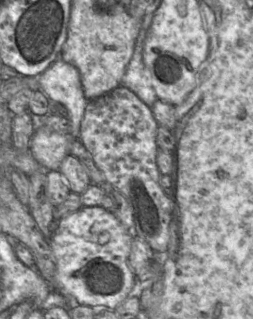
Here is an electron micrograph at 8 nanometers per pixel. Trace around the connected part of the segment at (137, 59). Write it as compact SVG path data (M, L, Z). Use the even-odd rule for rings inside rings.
M141 30L137 37L132 58L121 81L121 86L132 91L150 108L158 100L150 74L143 61L143 47L148 30Z

